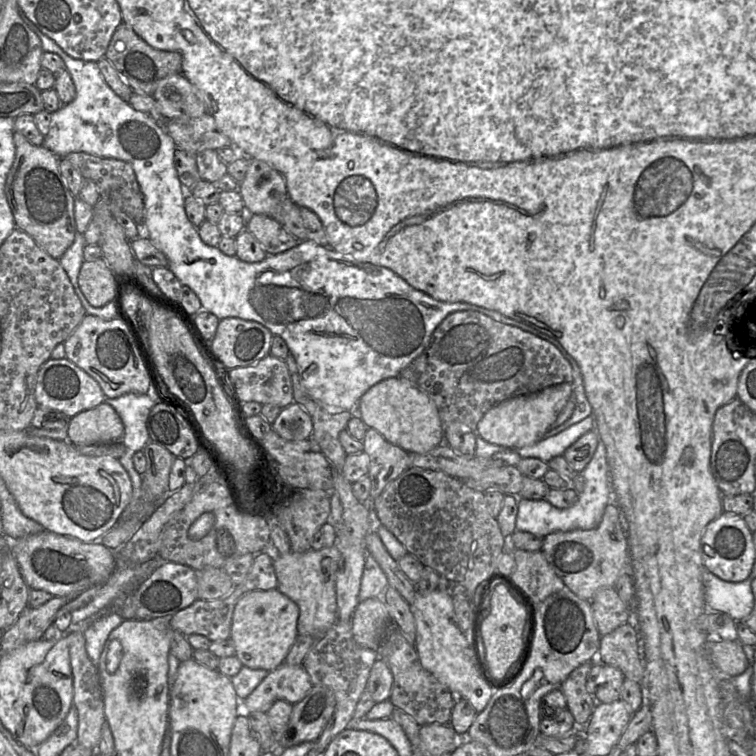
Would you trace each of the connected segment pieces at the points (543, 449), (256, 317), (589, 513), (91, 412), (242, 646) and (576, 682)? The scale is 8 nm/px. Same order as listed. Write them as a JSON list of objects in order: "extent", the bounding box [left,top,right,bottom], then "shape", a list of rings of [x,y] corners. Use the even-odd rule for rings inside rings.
[{"extent":[496,415,594,463],"shape":[[[592,415],[559,434],[544,438],[531,446],[510,448],[496,445],[496,447],[499,448],[499,451],[513,451],[518,453],[522,458],[539,458],[548,463],[551,459],[563,455],[568,447],[591,430],[594,430],[594,418]]]},{"extent":[22,13,485,416],"shape":[[[23,13],[22,19],[27,24],[27,26],[40,38],[44,51],[55,53],[63,59],[66,70],[70,73],[76,88],[76,96],[74,100],[68,104],[62,105],[57,111],[52,113],[50,130],[44,137],[43,145],[58,157],[64,157],[72,152],[85,152],[103,158],[114,158],[128,162],[134,170],[137,182],[143,195],[144,229],[139,228],[138,238],[149,238],[152,244],[166,256],[168,260],[168,268],[179,279],[182,285],[188,286],[195,292],[201,302],[203,308],[202,310],[206,310],[214,314],[219,320],[228,317],[236,317],[244,320],[258,322],[259,324],[269,329],[273,335],[282,337],[287,343],[290,354],[296,360],[303,384],[306,387],[308,393],[325,409],[329,410],[330,412],[350,411],[352,416],[359,416],[358,402],[360,398],[378,382],[391,377],[398,377],[401,371],[425,350],[436,328],[446,316],[453,312],[467,310],[480,311],[480,308],[485,309],[482,306],[468,302],[446,302],[438,300],[428,295],[427,293],[412,287],[403,278],[388,268],[356,261],[350,256],[346,256],[334,251],[329,246],[320,246],[308,239],[299,241],[295,247],[285,252],[275,255],[267,255],[264,260],[254,263],[241,261],[235,255],[227,256],[221,252],[218,247],[206,245],[198,234],[198,227],[195,227],[186,216],[184,207],[186,190],[182,186],[174,166],[174,154],[177,147],[173,139],[165,131],[163,125],[146,116],[144,113],[135,110],[127,101],[118,96],[104,80],[97,62],[71,57],[54,40],[44,35],[37,28],[37,26],[31,22]]]},{"extent":[516,440,612,538],"shape":[[[600,440],[597,449],[582,473],[585,481],[584,490],[579,494],[578,500],[569,508],[560,509],[547,500],[518,499],[518,513],[516,518],[516,531],[529,532],[544,538],[557,531],[591,530],[596,528],[603,517],[607,504],[612,501],[612,489],[607,462],[606,448]]]},{"extent":[67,402,124,446],"shape":[[[104,402],[68,420],[67,440],[74,446],[120,441],[123,433],[124,425],[120,416]]]},{"extent":[230,588,298,672],"shape":[[[277,588],[244,594],[235,605],[230,633],[235,655],[242,665],[269,672],[281,666],[298,636],[298,618],[298,604]]]},{"extent":[560,662,594,727],"shape":[[[592,662],[581,664],[560,687],[567,701],[567,708],[579,727],[585,727],[594,710],[594,700],[586,688],[587,676],[592,666]]]}]

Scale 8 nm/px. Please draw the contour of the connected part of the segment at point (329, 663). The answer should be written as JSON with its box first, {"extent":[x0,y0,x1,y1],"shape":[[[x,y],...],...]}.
{"extent":[302,621,377,753],"shape":[[[336,621],[326,635],[317,640],[309,650],[302,665],[308,672],[313,686],[322,685],[330,688],[336,700],[332,717],[315,741],[315,749],[319,752],[323,753],[333,738],[345,730],[353,719],[356,705],[366,690],[370,671],[377,659],[377,651],[361,647],[356,643],[351,621]]]}

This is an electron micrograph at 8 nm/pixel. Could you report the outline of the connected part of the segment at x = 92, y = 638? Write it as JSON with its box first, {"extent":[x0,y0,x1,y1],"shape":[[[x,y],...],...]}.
{"extent":[84,612,123,667],"shape":[[[112,612],[95,620],[84,630],[85,649],[89,659],[96,667],[108,635],[123,620],[118,613]]]}

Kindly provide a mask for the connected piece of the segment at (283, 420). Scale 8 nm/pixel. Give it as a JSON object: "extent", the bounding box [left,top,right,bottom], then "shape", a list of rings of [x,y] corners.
{"extent":[271,402,313,441],"shape":[[[296,402],[282,408],[271,426],[280,437],[290,441],[309,439],[313,432],[310,415]]]}

